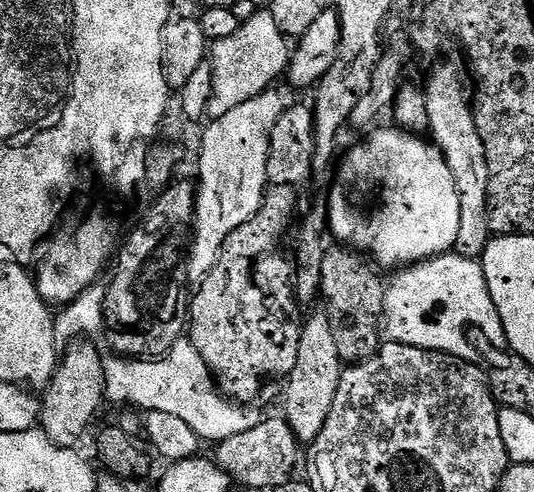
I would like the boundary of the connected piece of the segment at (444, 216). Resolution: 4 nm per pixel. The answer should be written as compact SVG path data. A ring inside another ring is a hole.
M401 127L375 129L362 140L343 159L328 195L335 242L369 255L383 270L409 267L451 252L456 237L460 235L460 195L456 191L456 179L448 167L446 156L437 145L419 139Z

